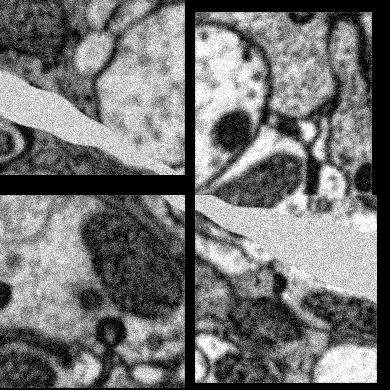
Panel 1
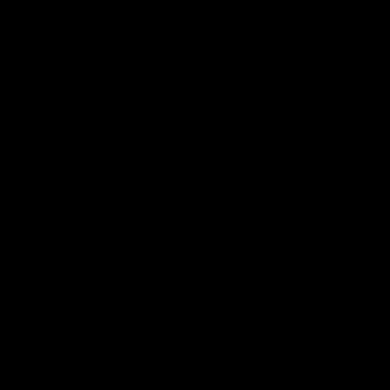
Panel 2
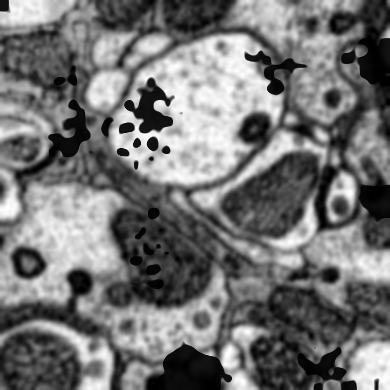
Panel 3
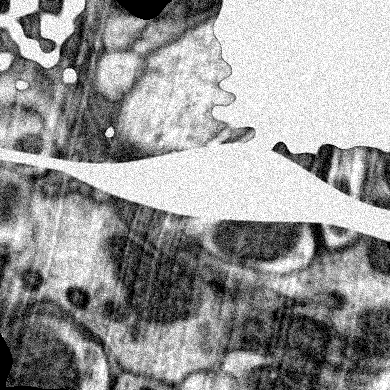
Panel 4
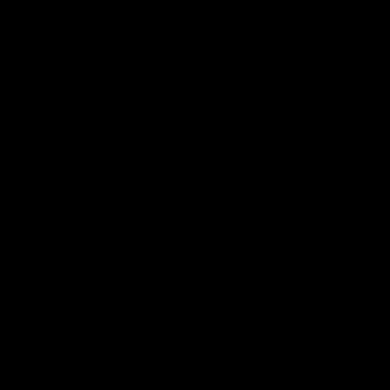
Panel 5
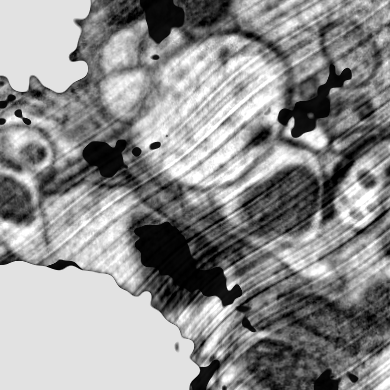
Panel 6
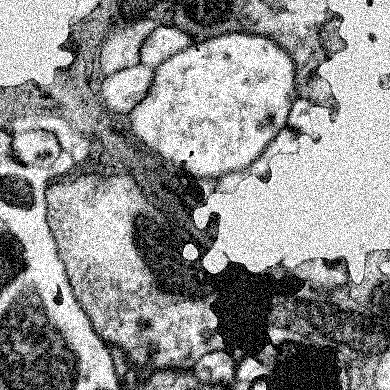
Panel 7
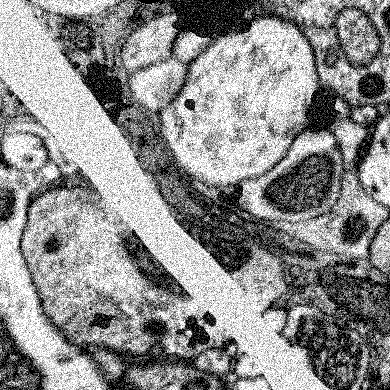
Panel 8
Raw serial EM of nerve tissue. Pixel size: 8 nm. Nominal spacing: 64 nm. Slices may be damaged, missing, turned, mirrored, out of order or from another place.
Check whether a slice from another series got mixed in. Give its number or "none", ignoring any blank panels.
none

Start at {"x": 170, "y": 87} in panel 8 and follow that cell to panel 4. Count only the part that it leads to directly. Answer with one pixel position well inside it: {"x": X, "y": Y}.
{"x": 118, "y": 72}

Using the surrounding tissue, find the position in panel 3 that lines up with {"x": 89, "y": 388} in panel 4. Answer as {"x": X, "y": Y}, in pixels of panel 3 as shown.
{"x": 93, "y": 380}

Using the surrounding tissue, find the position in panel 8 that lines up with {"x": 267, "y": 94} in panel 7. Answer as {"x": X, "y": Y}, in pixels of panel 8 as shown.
{"x": 284, "y": 93}

